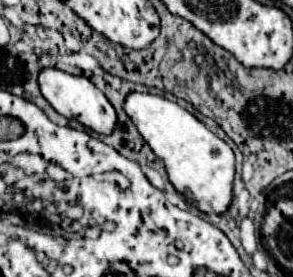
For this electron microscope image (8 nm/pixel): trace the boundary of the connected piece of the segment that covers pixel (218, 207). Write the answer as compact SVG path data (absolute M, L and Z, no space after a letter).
M133 92L125 100L125 112L137 126L153 154L165 164L169 182L185 200L205 214L223 214L231 204L235 156L233 150L211 130L205 128L193 114L163 96Z

